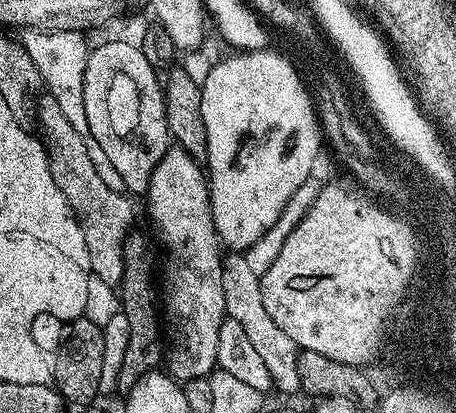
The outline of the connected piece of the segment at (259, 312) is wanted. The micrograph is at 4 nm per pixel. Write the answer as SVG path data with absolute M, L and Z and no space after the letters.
M231 251L224 256L221 283L225 295L227 317L241 323L246 337L253 342L253 348L257 351L257 355L261 355L261 360L265 362L265 367L269 370L272 386L283 393L298 394L300 387L297 359L301 350L293 343L293 339L289 339L289 335L285 335L285 331L281 331L281 327L277 327L277 323L269 319L269 311L265 311L265 303L261 303L259 278L253 275L253 270L249 267L249 259L242 252Z

